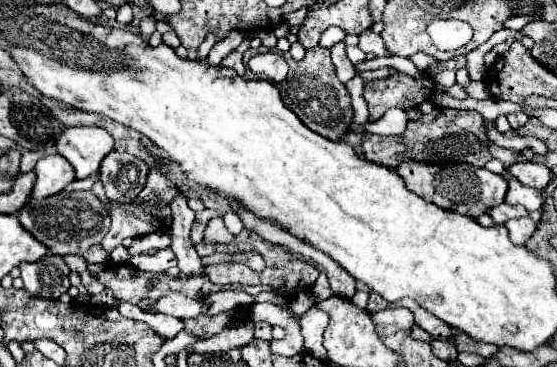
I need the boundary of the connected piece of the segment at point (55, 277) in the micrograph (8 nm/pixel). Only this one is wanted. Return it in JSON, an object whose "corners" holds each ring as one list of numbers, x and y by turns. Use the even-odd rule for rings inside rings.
{"corners":[[48,254,46,258,38,262,22,262,20,264,20,278,24,280,24,290,30,296,42,296,46,300,56,300,60,294,68,292,70,280,68,280,68,266,64,264,62,256]]}

